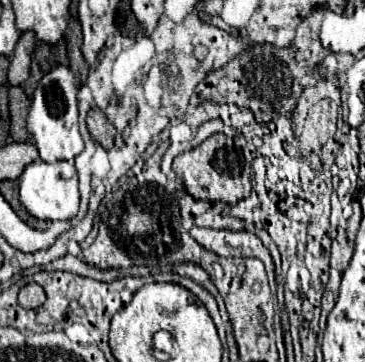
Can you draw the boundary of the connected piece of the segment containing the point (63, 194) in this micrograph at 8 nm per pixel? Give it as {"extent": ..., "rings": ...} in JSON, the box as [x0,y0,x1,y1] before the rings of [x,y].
{"extent":[18,162,80,220],"rings":[[[32,162],[18,180],[20,202],[24,208],[38,220],[72,220],[78,214],[80,192],[78,192],[78,174],[70,162]]]}

